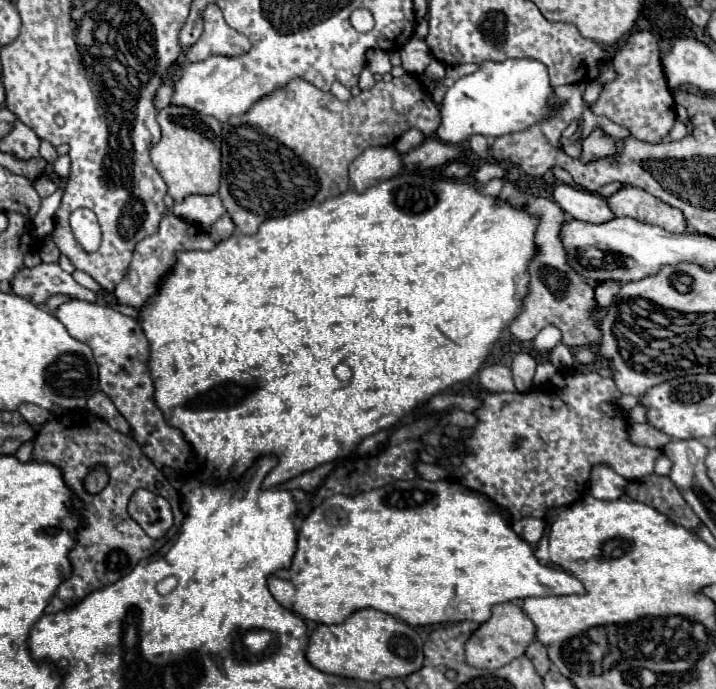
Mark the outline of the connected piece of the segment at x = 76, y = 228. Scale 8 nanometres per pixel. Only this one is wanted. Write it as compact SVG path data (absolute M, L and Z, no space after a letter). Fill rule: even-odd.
M76 209L70 213L70 227L86 253L94 253L100 247L100 227L96 215L90 209Z

